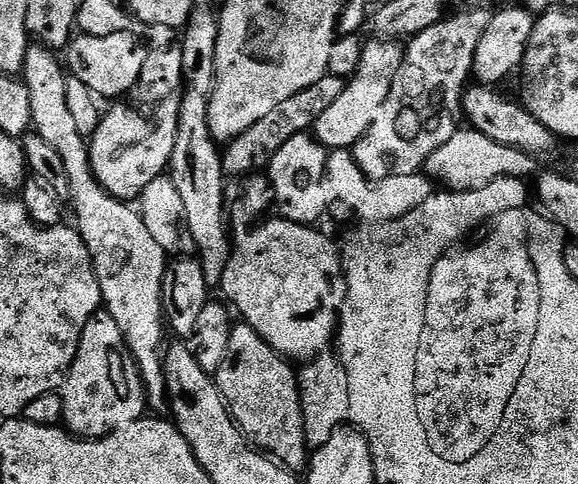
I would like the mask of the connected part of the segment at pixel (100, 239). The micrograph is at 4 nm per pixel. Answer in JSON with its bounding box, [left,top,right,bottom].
[21,45,168,413]

